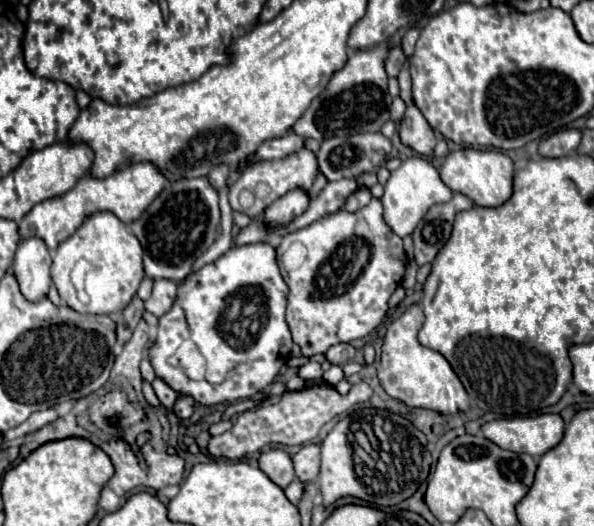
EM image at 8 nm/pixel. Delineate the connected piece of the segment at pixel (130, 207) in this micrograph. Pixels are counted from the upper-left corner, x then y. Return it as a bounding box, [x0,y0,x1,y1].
[19,162,167,250]

